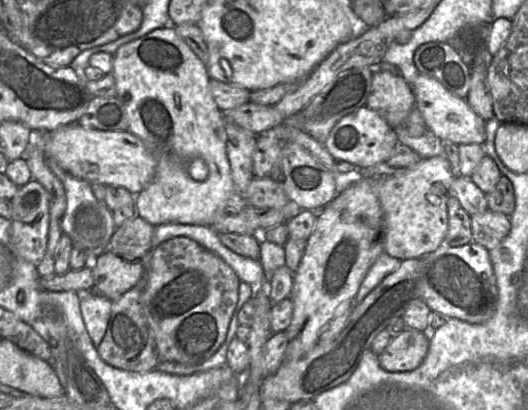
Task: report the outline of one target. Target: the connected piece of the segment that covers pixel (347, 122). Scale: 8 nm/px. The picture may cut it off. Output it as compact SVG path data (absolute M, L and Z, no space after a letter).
M367 106L359 108L338 121L323 143L335 160L349 162L356 169L368 168L385 162L398 144L394 129L377 111Z

